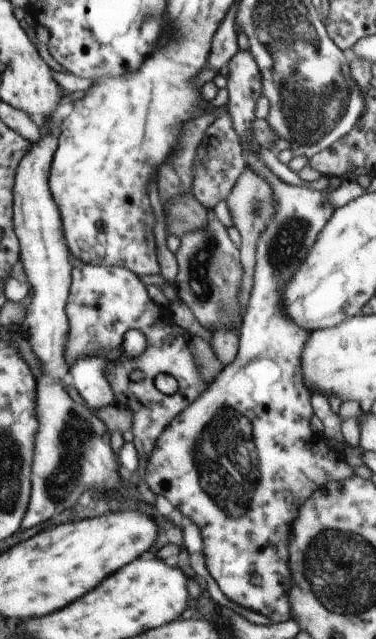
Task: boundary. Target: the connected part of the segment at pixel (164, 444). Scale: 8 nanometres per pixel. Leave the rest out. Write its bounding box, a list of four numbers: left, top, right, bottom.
[142,48,352,623]

